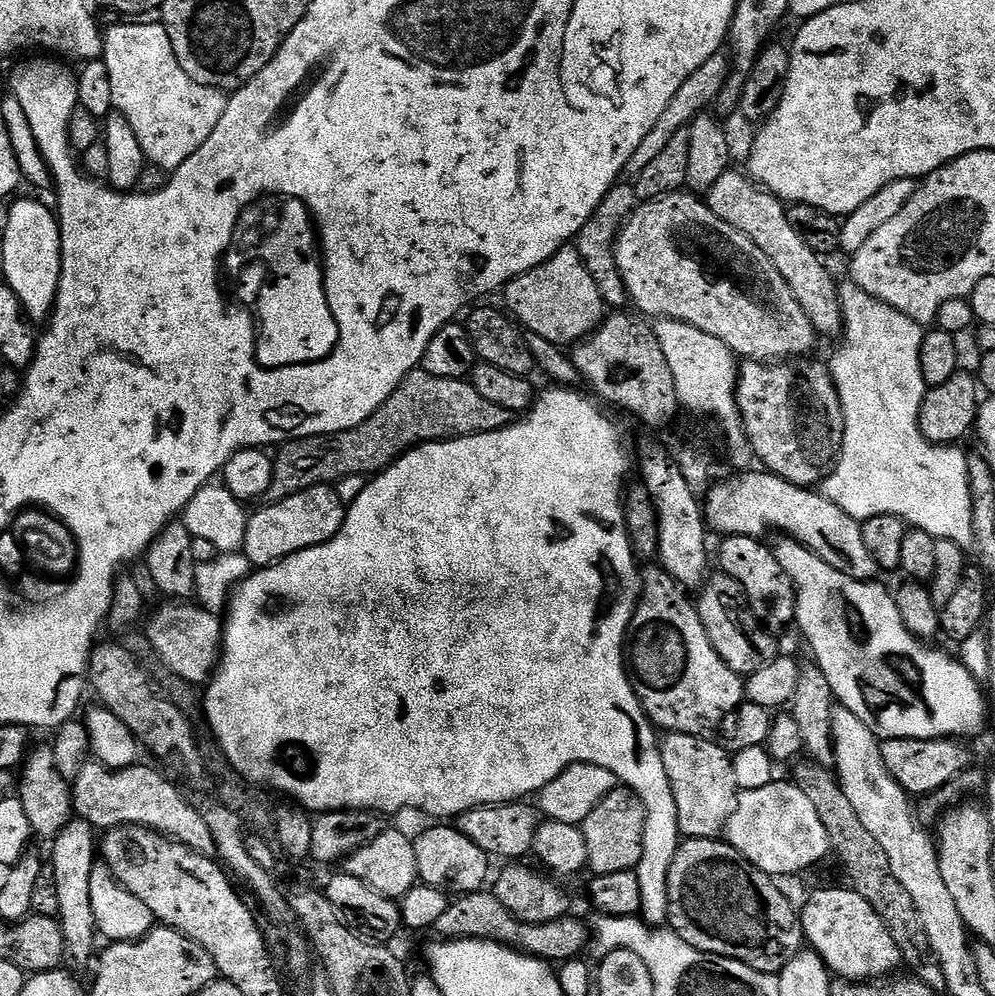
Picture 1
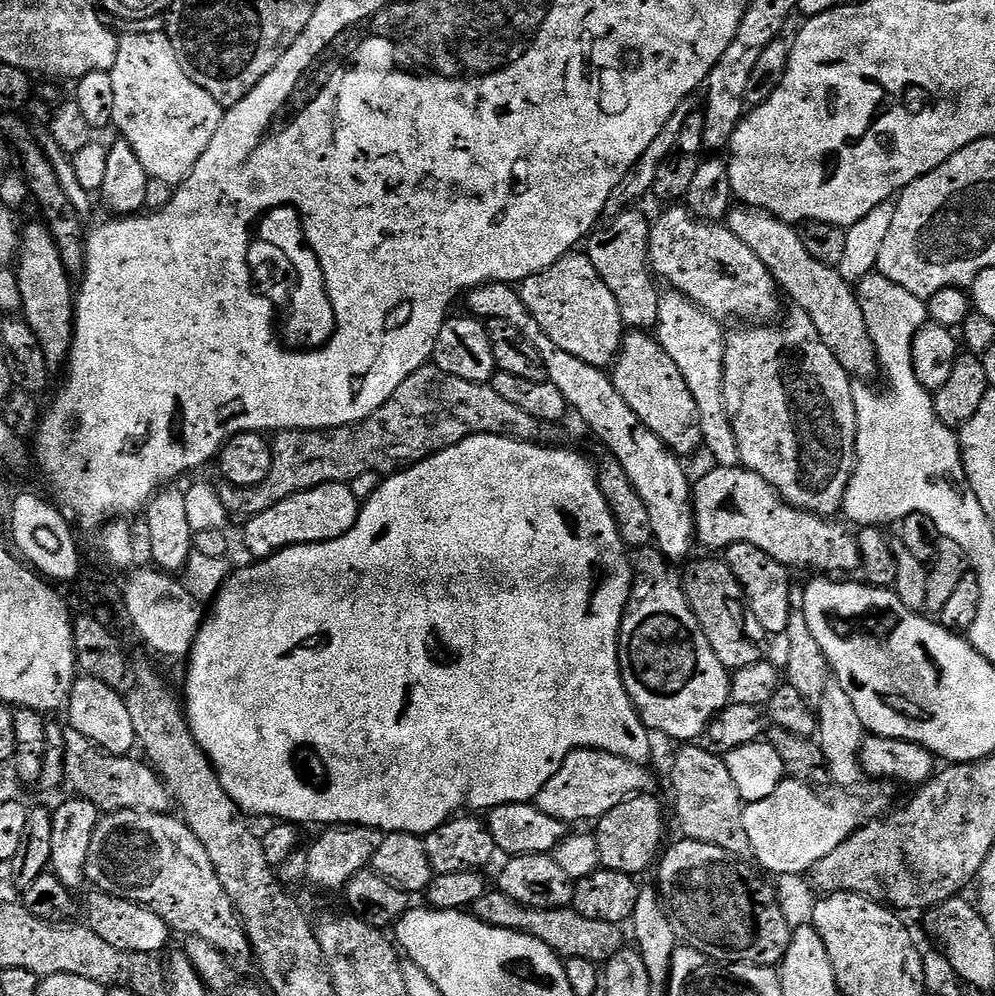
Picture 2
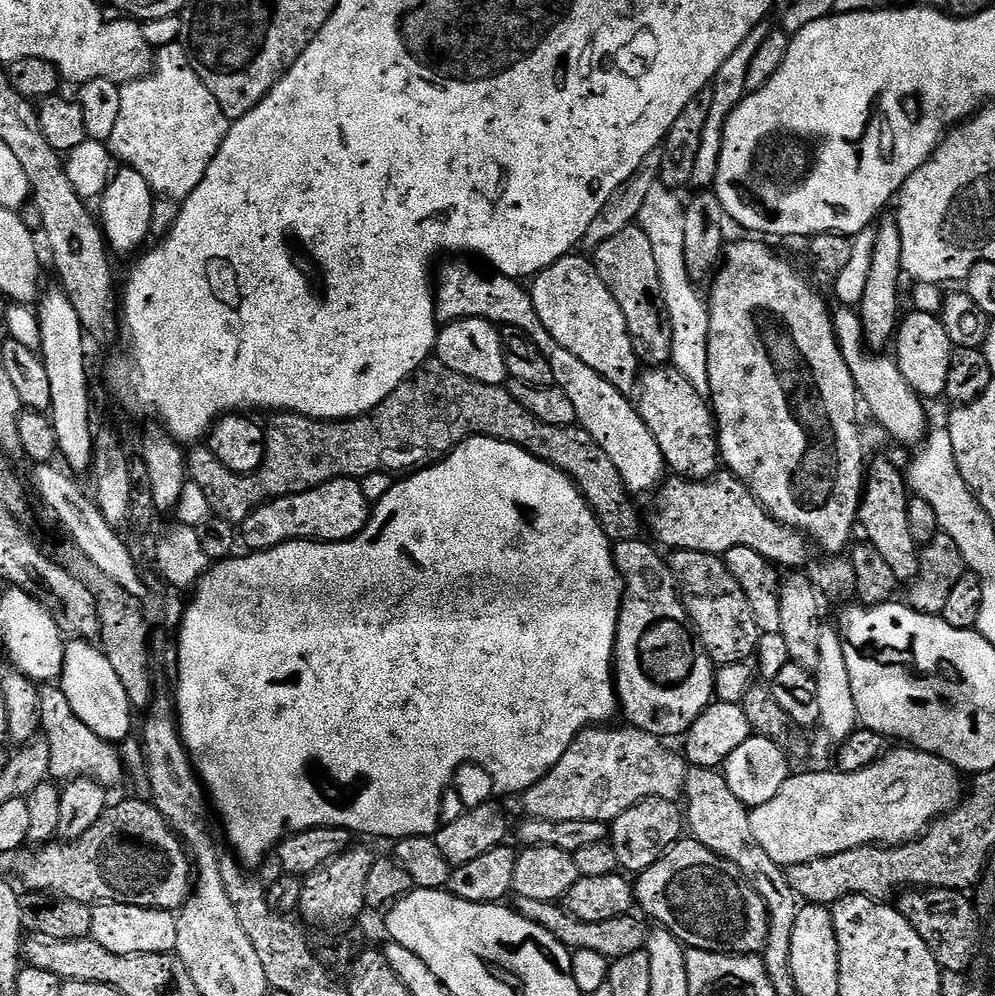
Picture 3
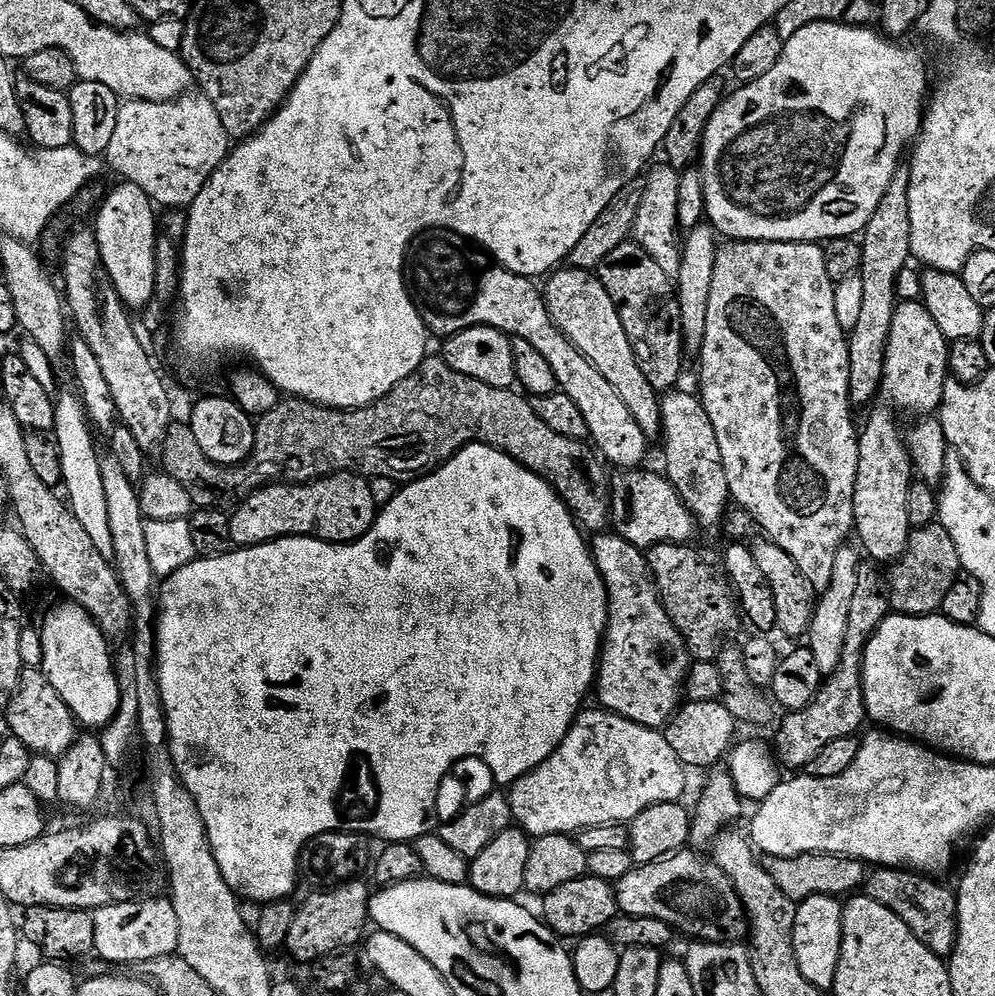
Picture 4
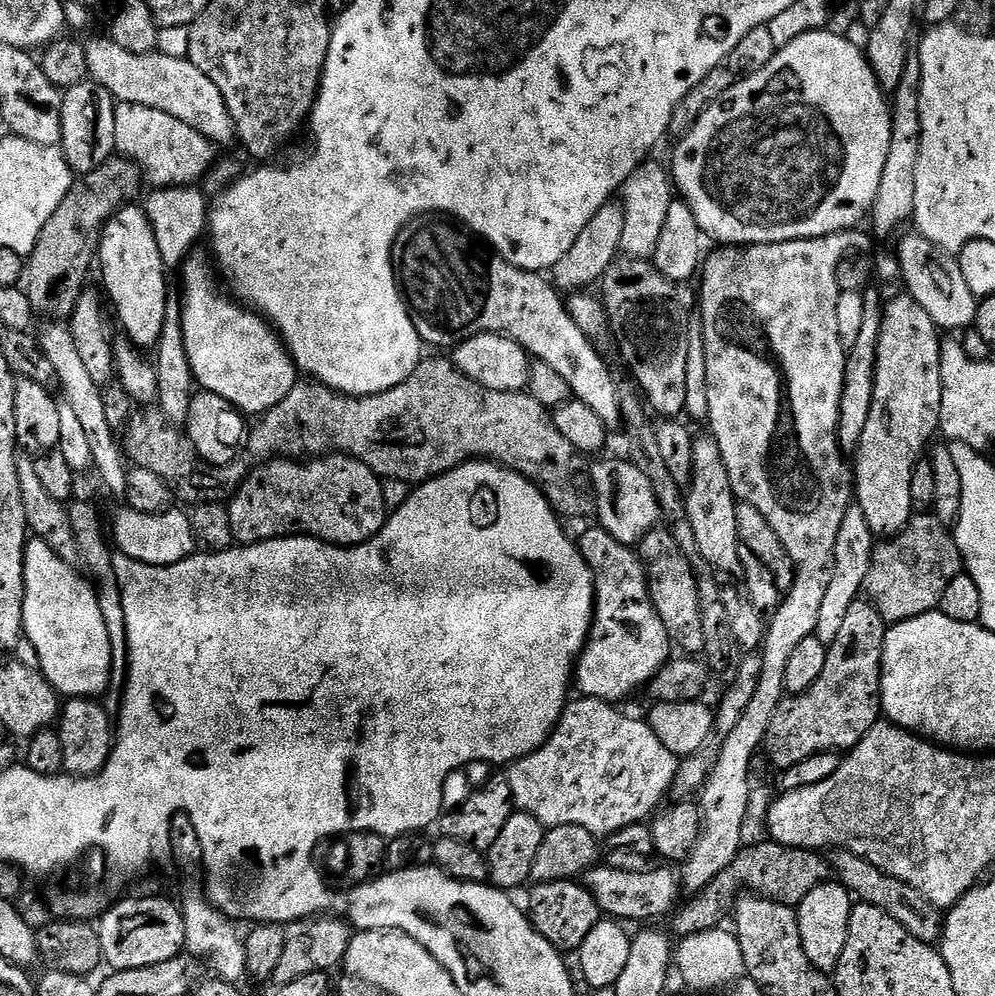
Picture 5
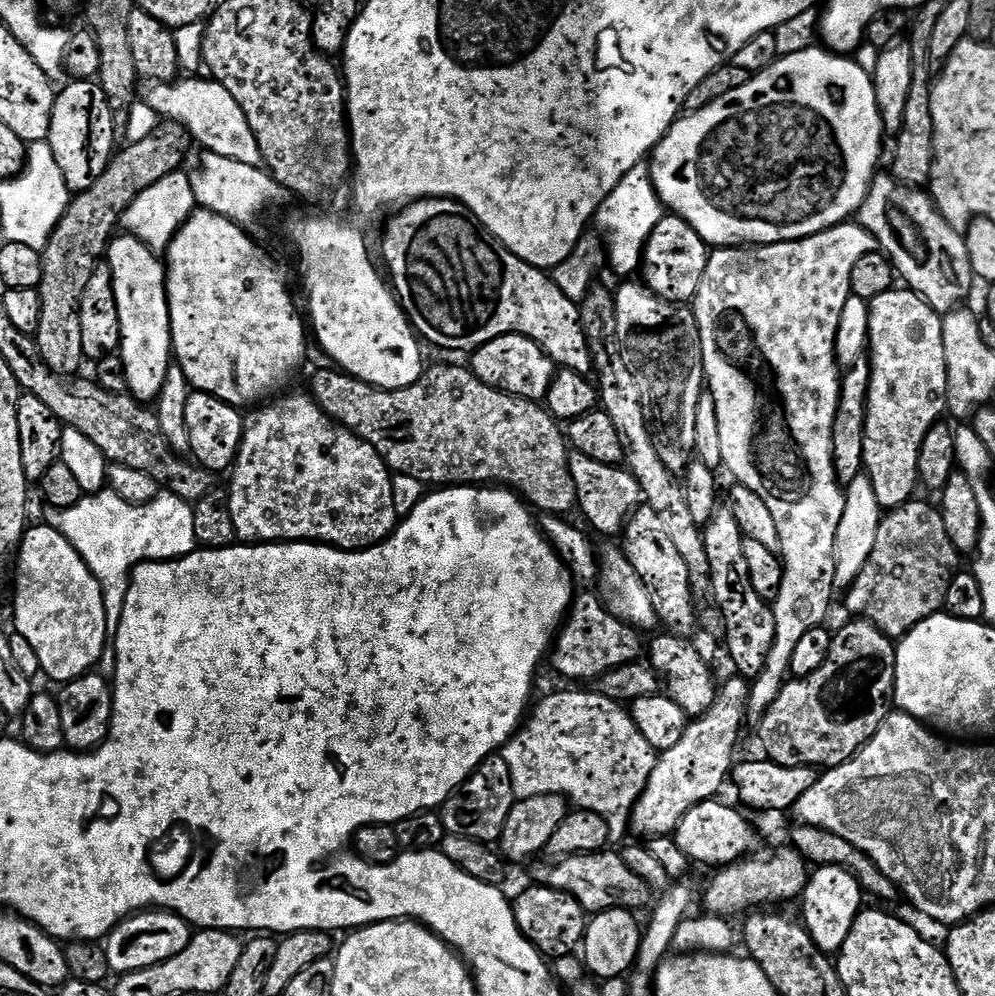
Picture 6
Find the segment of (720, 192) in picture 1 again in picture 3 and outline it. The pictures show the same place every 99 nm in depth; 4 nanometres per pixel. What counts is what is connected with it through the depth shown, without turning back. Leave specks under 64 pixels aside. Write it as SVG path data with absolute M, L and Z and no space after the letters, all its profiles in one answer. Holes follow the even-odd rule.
M848 306L837 309L832 312L832 326L838 350L842 352L842 358L846 358L846 366L850 366L850 374L863 407L864 404L868 407L869 414L888 431L890 439L905 444L911 450L919 449L927 441L930 431L925 401L902 378L902 372L891 355L873 354L864 343L859 311Z

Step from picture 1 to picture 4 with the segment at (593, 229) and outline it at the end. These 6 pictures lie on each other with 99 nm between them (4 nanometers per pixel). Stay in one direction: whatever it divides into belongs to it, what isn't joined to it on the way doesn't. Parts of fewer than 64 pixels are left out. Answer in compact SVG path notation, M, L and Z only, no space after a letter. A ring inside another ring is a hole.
M629 242L618 246L618 250L613 250L601 262L598 275L602 286L606 286L610 298L614 298L614 306L622 318L622 326L626 326L626 338L630 338L630 346L634 346L638 366L642 366L642 374L646 374L646 378L650 378L650 386L654 386L661 394L675 389L679 385L676 383L680 380L680 371L684 368L686 351L677 289L666 274L666 270L662 270L662 266L658 266L658 262L654 262L654 258L650 258L650 254L646 254L646 250L642 250L642 246Z

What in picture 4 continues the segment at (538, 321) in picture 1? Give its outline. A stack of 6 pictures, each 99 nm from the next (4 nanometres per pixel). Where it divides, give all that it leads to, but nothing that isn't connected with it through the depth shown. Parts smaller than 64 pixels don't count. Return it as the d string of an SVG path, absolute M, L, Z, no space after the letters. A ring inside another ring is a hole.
M561 267L547 277L543 285L544 301L548 304L550 318L559 328L560 333L581 354L588 359L618 390L618 398L626 402L626 410L634 414L634 422L642 426L642 434L650 442L656 442L663 437L661 393L654 386L650 386L650 378L642 374L642 366L638 366L638 358L634 354L634 346L630 346L630 338L626 338L626 326L622 326L622 318L614 306L614 298L602 286L599 275L586 268Z

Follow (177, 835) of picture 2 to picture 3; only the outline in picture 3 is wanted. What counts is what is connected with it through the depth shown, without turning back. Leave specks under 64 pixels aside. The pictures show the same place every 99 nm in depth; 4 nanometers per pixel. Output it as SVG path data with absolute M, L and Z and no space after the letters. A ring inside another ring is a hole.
M147 799L144 800L120 800L104 809L102 818L98 818L98 822L94 822L94 826L90 826L90 830L86 830L86 834L82 834L82 838L71 842L49 842L35 849L33 856L24 856L20 860L20 880L25 884L28 892L42 892L54 896L60 896L64 900L73 900L74 902L82 902L89 906L97 904L129 904L130 906L142 906L143 908L157 908L163 912L175 913L183 908L187 903L189 895L194 887L194 864L190 859L189 853L183 844L180 843L180 837L172 831L172 827L168 825L162 818L162 814L158 814L158 810Z

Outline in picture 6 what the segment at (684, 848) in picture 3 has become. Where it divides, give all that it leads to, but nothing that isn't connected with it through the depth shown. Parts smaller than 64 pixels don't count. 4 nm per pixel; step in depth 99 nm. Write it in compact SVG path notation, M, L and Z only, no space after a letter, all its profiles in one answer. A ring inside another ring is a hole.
M605 850L589 852L586 856L569 856L552 862L549 868L536 868L532 876L537 885L552 888L556 892L565 892L574 897L584 911L589 914L605 912L611 908L647 909L648 899L654 896L653 889L649 888L630 866L626 866L623 855L619 851Z

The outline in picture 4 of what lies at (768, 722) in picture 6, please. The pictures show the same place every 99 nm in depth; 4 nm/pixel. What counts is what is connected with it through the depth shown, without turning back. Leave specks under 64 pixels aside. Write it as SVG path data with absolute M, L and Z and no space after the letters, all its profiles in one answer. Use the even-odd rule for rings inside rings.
M861 563L858 570L858 583L854 589L854 599L850 605L850 622L846 622L846 642L842 648L842 658L838 662L836 671L831 673L820 686L819 694L806 706L797 712L788 712L785 720L781 722L780 729L776 732L774 739L774 751L779 763L785 769L792 770L807 769L808 764L823 748L830 746L830 742L838 742L838 738L856 736L859 728L866 724L866 713L864 711L864 647L869 638L878 630L878 626L890 614L888 602L888 585L885 573L875 563Z

